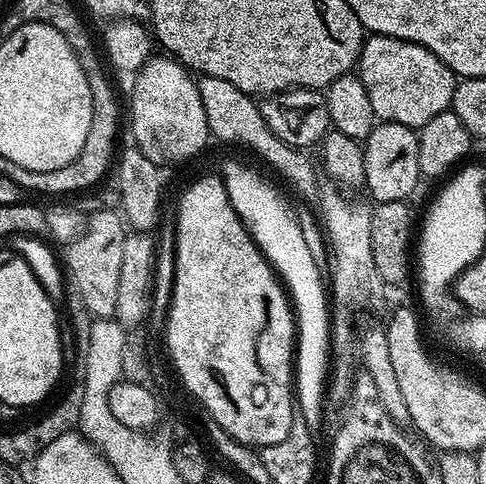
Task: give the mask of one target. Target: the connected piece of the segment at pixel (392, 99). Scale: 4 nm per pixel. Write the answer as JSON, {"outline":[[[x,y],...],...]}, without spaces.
{"outline":[[[369,34],[365,38],[358,60],[358,74],[362,85],[366,85],[366,93],[370,93],[370,105],[374,105],[377,120],[401,123],[413,129],[424,127],[426,121],[430,121],[430,117],[438,117],[438,113],[451,108],[454,89],[458,82],[455,73],[437,55],[430,53],[430,49],[389,35]]]}

